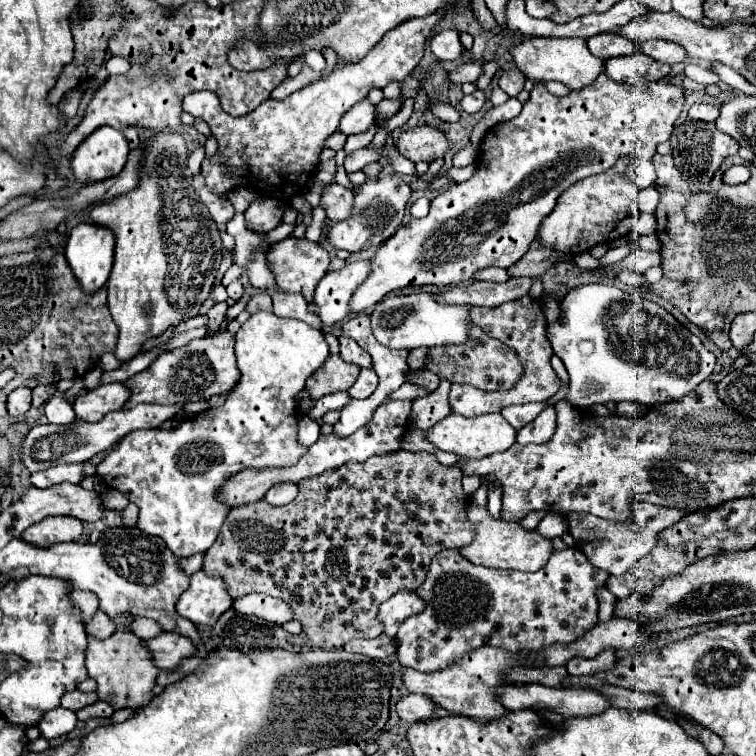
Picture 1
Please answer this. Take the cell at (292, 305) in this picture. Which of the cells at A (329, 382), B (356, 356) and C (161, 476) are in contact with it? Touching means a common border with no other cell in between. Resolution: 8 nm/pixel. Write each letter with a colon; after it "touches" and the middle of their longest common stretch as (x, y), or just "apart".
A: apart
B: apart
C: touches (297, 318)

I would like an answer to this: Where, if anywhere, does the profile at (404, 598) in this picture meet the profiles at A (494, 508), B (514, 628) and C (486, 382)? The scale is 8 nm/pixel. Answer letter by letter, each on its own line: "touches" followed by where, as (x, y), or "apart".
A: apart
B: touches (412, 615)
C: apart

